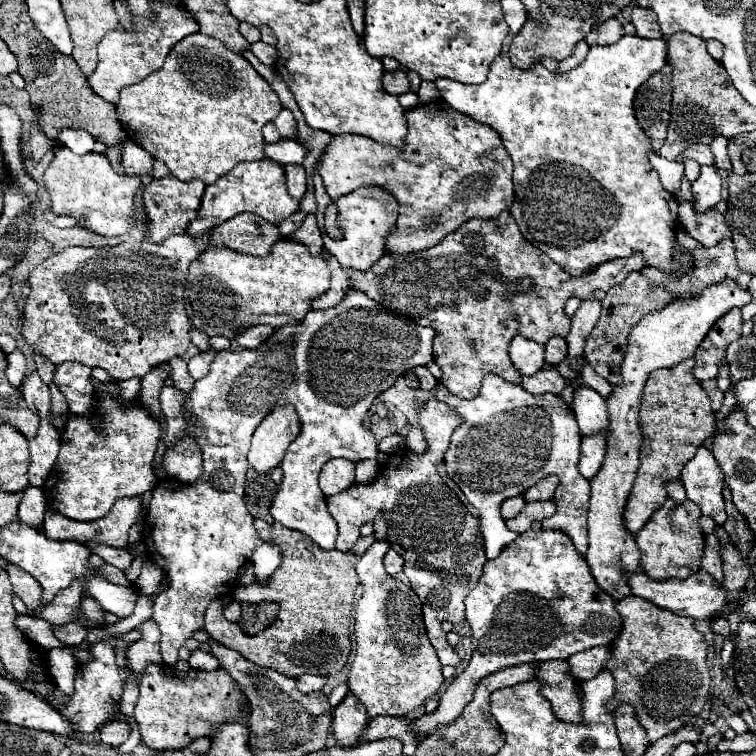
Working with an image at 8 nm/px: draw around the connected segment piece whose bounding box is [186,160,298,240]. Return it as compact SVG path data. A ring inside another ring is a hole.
M256 160L256 162L240 162L236 164L226 176L222 176L218 182L206 186L206 194L202 196L202 204L198 210L198 216L188 226L188 236L198 240L214 226L220 226L222 222L230 220L232 216L240 212L252 212L262 216L264 220L272 224L280 224L288 216L292 216L298 210L298 200L288 196L286 190L286 172L284 166L272 162L272 160Z

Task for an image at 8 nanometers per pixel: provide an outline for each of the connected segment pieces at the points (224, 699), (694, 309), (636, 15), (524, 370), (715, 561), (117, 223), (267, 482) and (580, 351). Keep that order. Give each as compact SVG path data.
M148 664L140 680L140 698L136 702L136 722L140 726L142 742L156 752L184 748L200 736L212 736L212 730L232 720L248 720L250 712L246 710L246 696L238 688L232 676L218 668L214 672L188 670L180 672L170 666Z
M724 280L706 288L698 298L692 300L674 300L666 308L646 314L630 332L628 346L622 362L622 380L614 386L612 394L606 398L608 404L608 428L612 428L612 436L608 436L608 450L600 472L592 478L592 498L588 510L588 552L586 562L596 584L612 594L614 600L630 596L630 588L626 584L630 572L640 570L640 552L634 542L634 536L622 524L622 512L626 498L632 490L636 470L640 466L638 454L642 444L642 434L638 426L638 410L642 400L642 388L650 376L650 372L658 368L672 368L686 358L692 358L702 338L714 326L714 322L724 316L730 308L742 308L750 302L748 290L738 288L732 280Z
M632 8L632 24L640 38L662 38L660 26L656 22L656 14L646 8Z
M517 334L510 344L510 360L520 374L531 376L544 366L544 351L544 345Z
M706 536L706 548L702 556L702 572L708 572L716 584L722 584L722 560L720 560L720 548L722 544L714 540L712 536Z
M60 148L60 150L56 150L54 160L50 162L48 170L44 172L44 188L52 198L54 214L72 216L76 220L76 226L86 228L86 230L90 230L90 232L94 232L98 236L104 236L104 238L126 234L134 226L140 224L140 214L136 212L136 204L134 204L138 186L140 186L140 178L136 180L136 176L116 174L114 168L110 166L108 158L104 154L98 154L98 152L88 152L88 154L78 156L68 148Z
M248 470L246 476L246 506L254 518L262 518L264 522L274 522L270 516L272 498L278 486L270 476L258 476L254 470Z
M582 300L580 308L572 316L572 328L566 336L568 342L568 364L580 372L584 358L584 342L600 316L600 300Z

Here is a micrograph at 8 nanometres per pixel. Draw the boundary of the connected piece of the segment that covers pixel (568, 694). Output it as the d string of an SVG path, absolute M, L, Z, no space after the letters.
M542 662L536 678L546 684L542 694L550 700L556 718L564 722L580 722L580 698L576 694L576 678L570 674L568 662Z

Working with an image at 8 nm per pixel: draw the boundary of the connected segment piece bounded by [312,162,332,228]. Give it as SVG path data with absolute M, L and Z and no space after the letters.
M318 162L316 163L314 176L314 195L317 203L316 220L319 228L324 228L324 210L328 204L332 204L332 198L328 195L321 176L318 174Z

